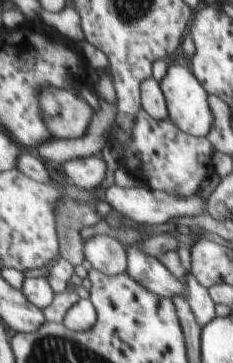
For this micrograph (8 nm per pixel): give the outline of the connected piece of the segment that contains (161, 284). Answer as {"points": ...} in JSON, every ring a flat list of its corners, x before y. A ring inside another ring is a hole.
{"points":[[141,246,128,247,129,272,140,284,165,297,187,297,186,285,163,263,159,256,148,254]]}

